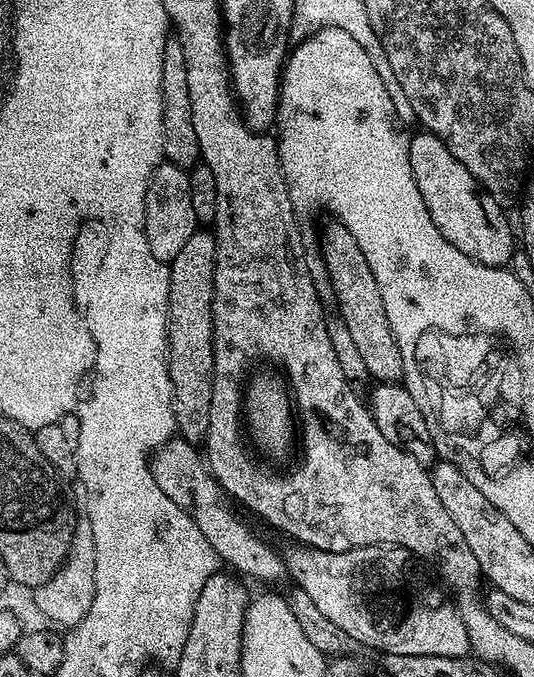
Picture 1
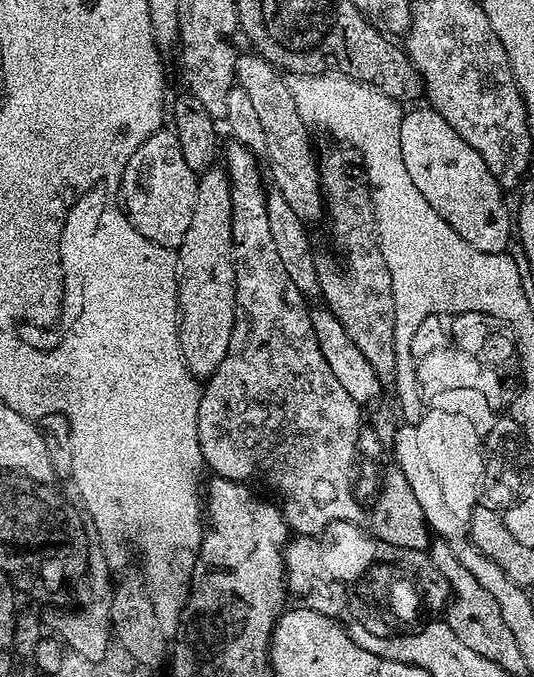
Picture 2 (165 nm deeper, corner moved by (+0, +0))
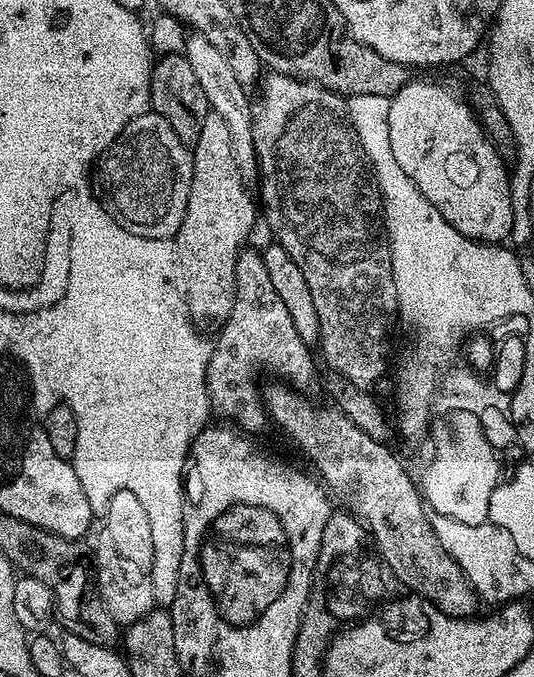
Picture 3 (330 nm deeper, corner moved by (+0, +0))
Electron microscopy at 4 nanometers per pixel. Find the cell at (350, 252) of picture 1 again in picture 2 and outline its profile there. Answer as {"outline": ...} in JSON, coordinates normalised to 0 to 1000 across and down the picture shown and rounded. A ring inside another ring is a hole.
{"outline":[[[478,75],[444,81],[440,123],[468,143],[468,152],[491,179],[491,192],[498,198],[498,216],[493,235],[502,235],[498,254],[513,270],[515,282],[536,292],[543,310],[558,316],[573,328],[605,326],[610,319],[610,297],[599,275],[599,245],[594,226],[584,226],[584,207],[577,202],[579,185],[569,182],[566,168],[558,168],[558,157],[551,157],[551,145],[539,131],[537,117],[526,102],[496,89]]]}

